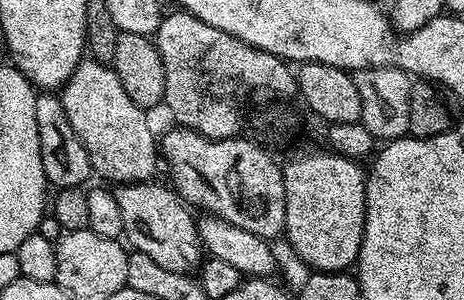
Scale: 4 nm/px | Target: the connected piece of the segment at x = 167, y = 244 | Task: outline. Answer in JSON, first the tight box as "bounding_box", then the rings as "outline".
{"bounding_box":[113,182,203,275],"outline":[[[157,182],[127,183],[113,191],[123,217],[124,238],[132,250],[147,253],[163,269],[184,275],[196,272],[203,263],[203,248],[194,212],[172,186]]]}

